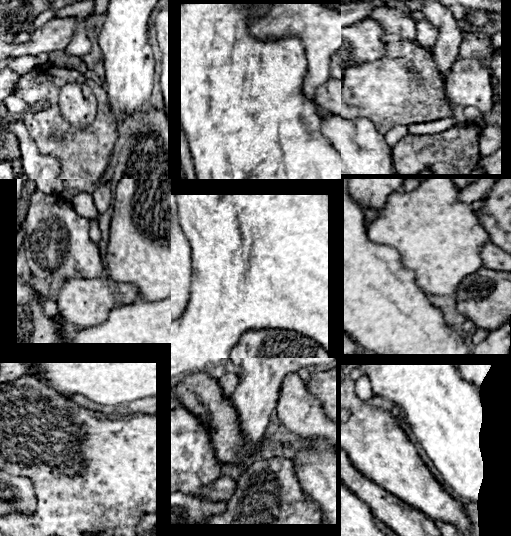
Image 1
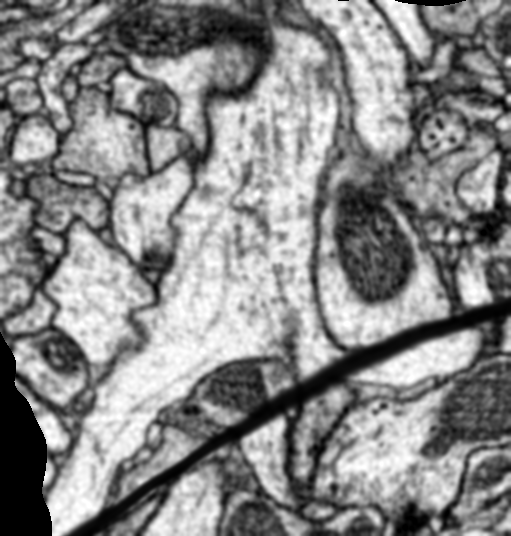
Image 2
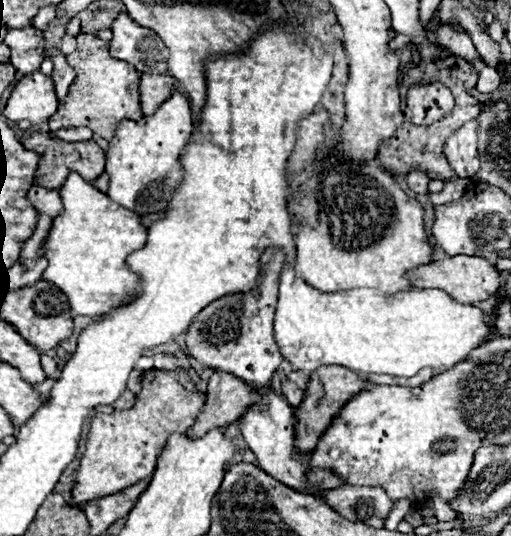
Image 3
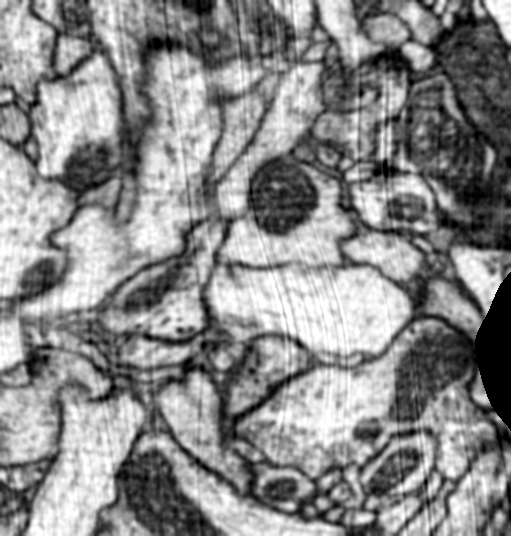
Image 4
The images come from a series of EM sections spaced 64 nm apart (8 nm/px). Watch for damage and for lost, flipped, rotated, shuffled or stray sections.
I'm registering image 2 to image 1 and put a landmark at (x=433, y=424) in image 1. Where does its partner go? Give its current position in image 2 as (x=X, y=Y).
(x=97, y=489)

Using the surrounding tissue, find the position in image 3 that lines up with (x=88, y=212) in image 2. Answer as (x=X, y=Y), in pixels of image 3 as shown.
(x=81, y=166)

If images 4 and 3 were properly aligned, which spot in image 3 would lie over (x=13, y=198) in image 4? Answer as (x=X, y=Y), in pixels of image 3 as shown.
(x=87, y=222)

